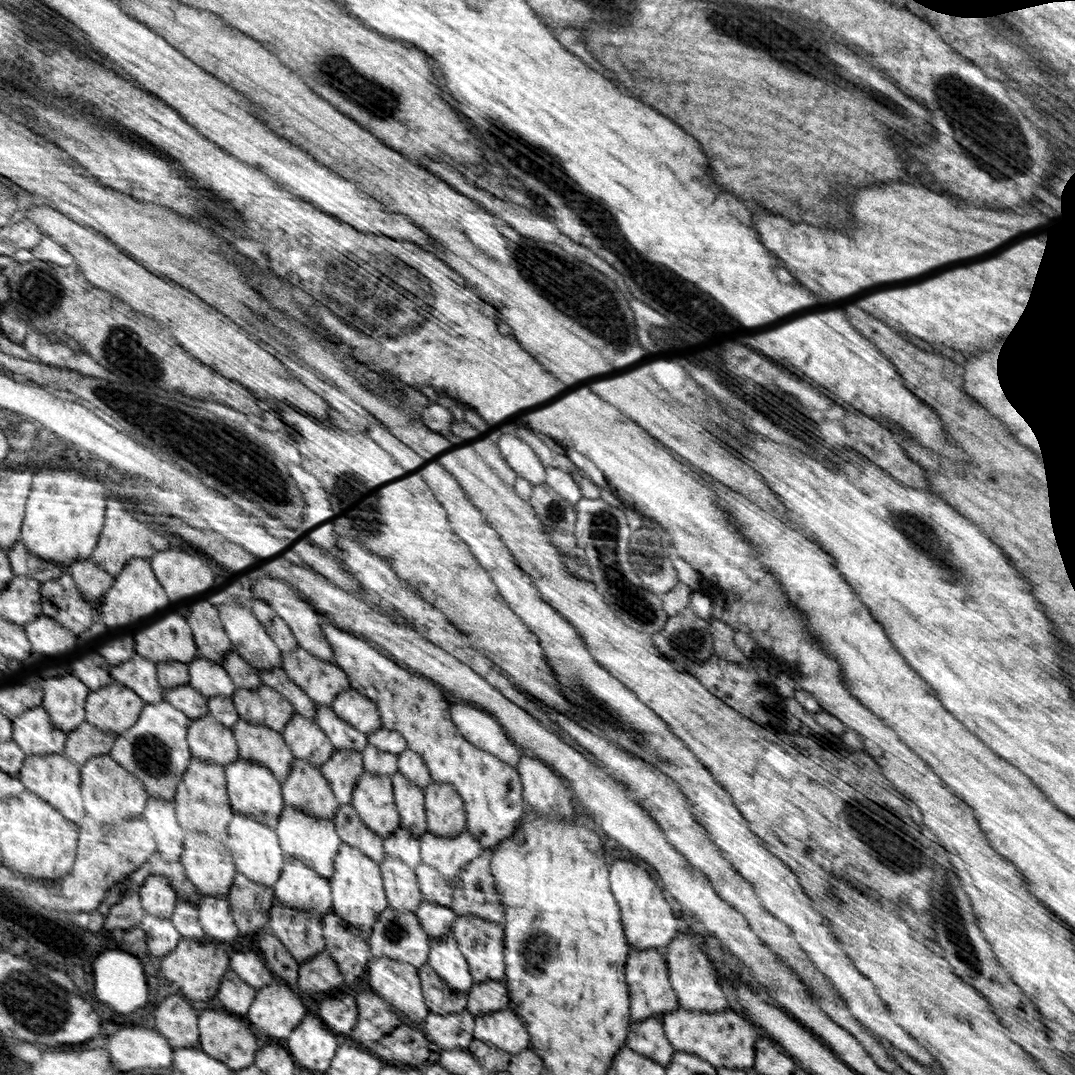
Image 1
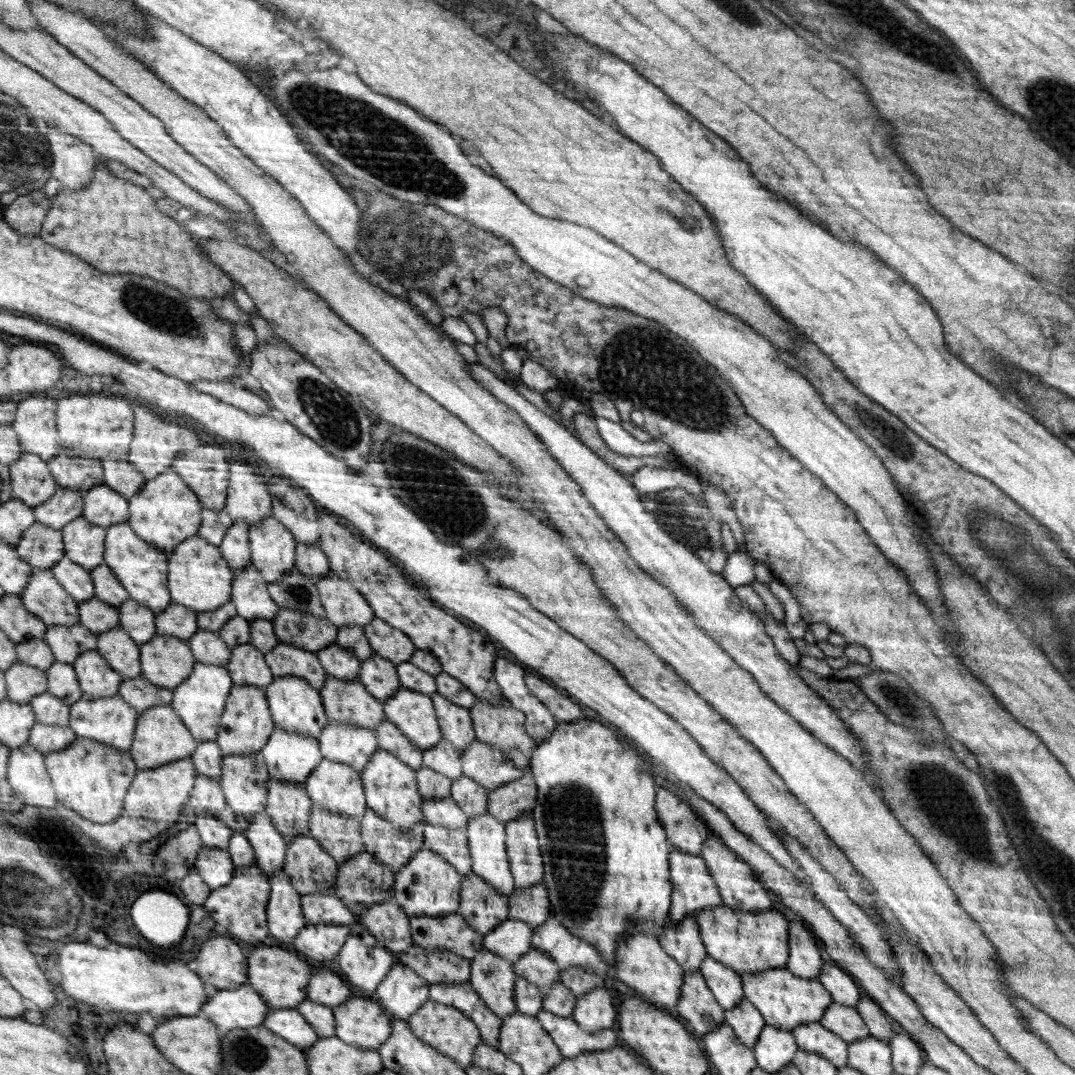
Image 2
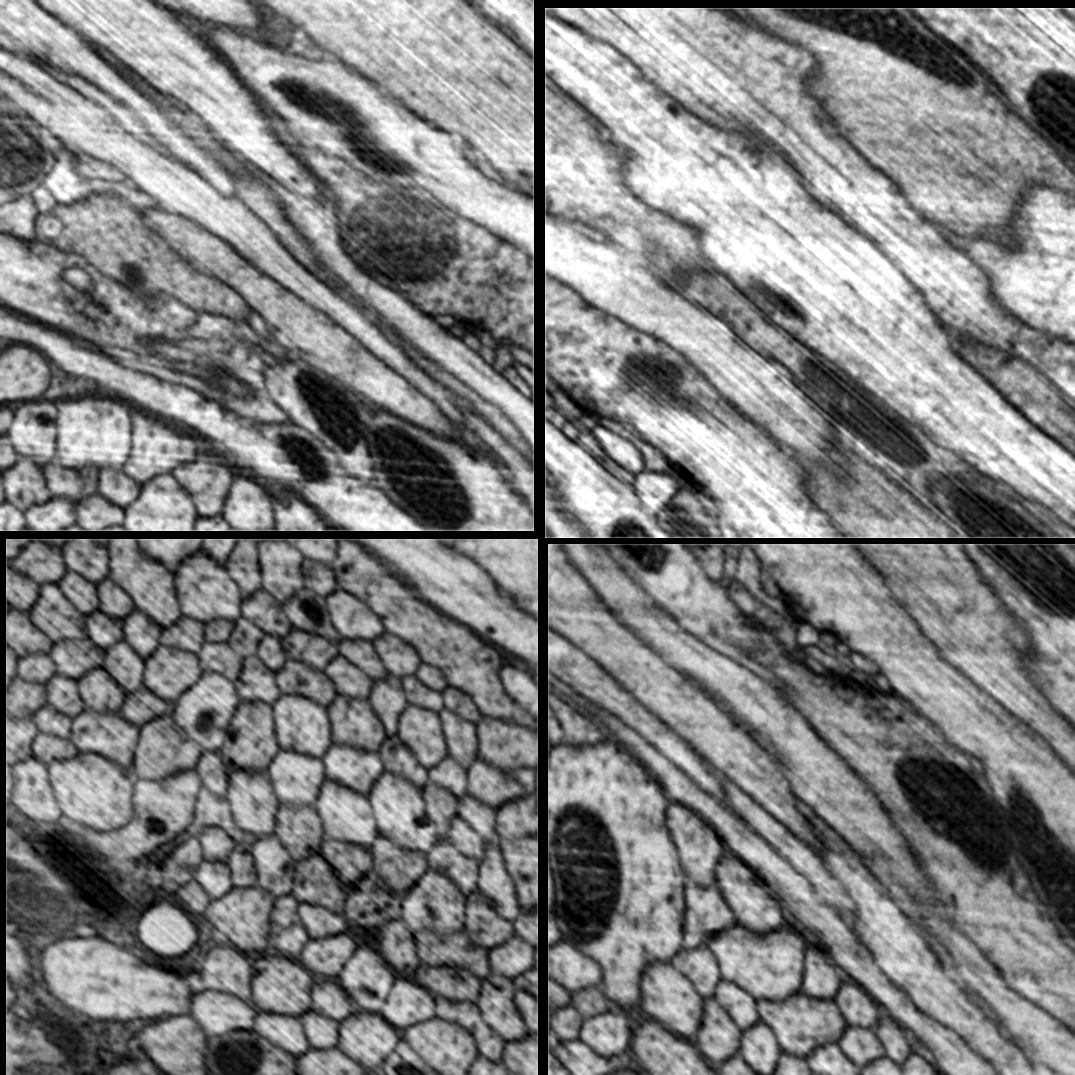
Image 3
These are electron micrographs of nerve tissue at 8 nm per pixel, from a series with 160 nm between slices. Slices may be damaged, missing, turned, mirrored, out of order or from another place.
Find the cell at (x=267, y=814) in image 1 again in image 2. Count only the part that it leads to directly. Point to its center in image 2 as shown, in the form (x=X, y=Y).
(x=298, y=708)

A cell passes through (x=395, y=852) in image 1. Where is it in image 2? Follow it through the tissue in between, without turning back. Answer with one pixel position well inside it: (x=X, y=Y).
(x=444, y=759)

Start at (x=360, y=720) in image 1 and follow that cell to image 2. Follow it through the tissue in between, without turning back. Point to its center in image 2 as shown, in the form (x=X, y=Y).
(x=386, y=641)

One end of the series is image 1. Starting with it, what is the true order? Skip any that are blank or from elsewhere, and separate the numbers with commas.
1, 3, 2

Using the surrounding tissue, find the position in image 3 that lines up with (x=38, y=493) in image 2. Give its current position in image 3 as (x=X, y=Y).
(x=34, y=486)

